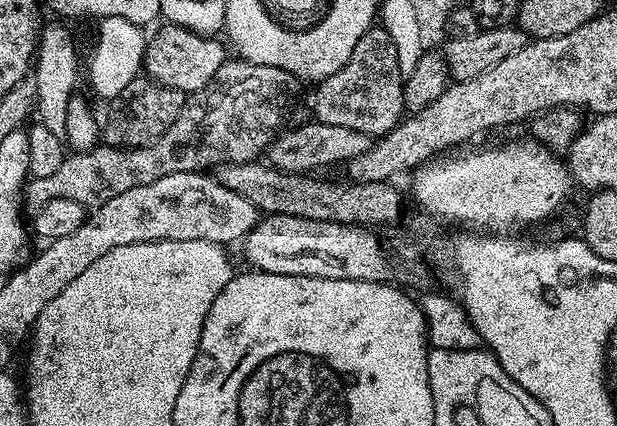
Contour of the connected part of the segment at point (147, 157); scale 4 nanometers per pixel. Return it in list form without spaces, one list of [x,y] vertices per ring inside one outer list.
[[[240,57],[226,58],[213,80],[186,98],[179,117],[156,143],[147,147],[98,145],[90,151],[66,154],[63,165],[48,177],[32,177],[26,182],[24,210],[38,211],[47,201],[59,197],[79,201],[86,209],[96,209],[111,201],[111,197],[119,197],[119,193],[127,193],[135,185],[151,185],[151,181],[159,181],[167,173],[204,172],[218,163],[260,160],[269,144],[294,122],[297,86],[297,76],[287,73],[287,69],[255,65]]]

